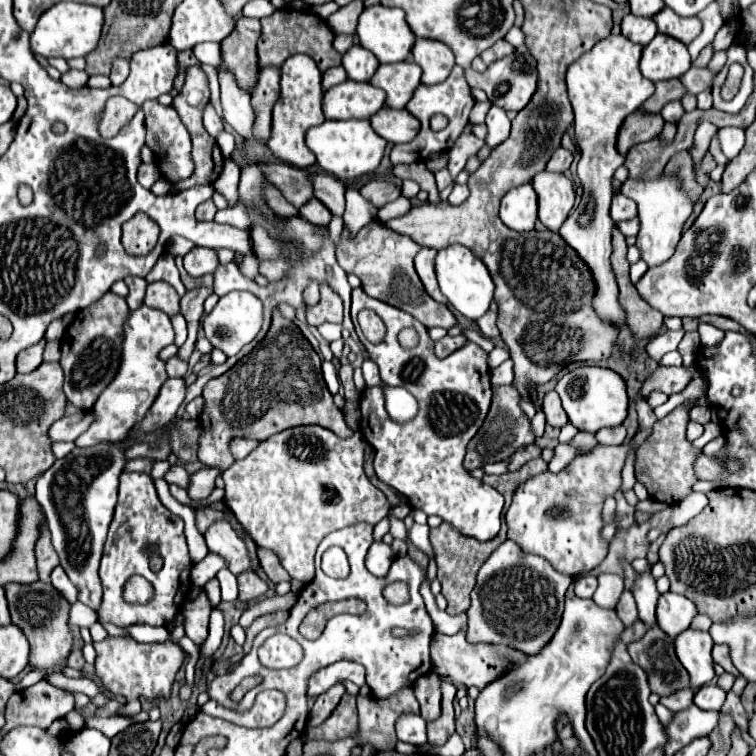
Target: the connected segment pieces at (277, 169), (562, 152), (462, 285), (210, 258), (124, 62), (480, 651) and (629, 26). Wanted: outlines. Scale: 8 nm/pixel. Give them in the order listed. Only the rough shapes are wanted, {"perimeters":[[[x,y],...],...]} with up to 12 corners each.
{"perimeters":[[[283,162],[263,170],[295,208],[313,198],[307,170]],[[559,146],[553,152],[547,170],[565,172],[573,154]],[[461,244],[439,250],[441,292],[469,320],[493,302],[487,266]],[[193,248],[183,256],[191,276],[217,270],[219,258],[211,248]],[[131,58],[113,60],[111,82],[115,86],[129,76]],[[433,634],[433,672],[479,690],[523,660],[509,646]],[[627,14],[621,34],[647,46],[657,26],[651,18]]]}

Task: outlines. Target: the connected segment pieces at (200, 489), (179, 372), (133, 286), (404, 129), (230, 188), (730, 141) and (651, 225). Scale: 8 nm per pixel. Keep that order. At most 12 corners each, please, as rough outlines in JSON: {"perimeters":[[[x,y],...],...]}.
{"perimeters":[[[219,468],[189,474],[187,494],[205,500],[215,486]],[[177,356],[167,360],[171,378],[181,378],[187,372],[187,364]],[[125,278],[131,310],[143,304],[145,278]],[[383,106],[373,130],[391,144],[409,142],[419,120],[407,110]],[[231,156],[223,160],[223,172],[213,188],[229,200],[237,202],[239,166]],[[721,130],[719,144],[729,158],[745,144],[745,130]],[[629,178],[637,246],[649,266],[669,260],[693,212],[681,178]]]}

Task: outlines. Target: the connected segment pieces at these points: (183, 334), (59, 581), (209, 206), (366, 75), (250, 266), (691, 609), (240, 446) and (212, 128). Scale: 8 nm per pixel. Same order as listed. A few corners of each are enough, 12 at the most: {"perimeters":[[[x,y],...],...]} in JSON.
{"perimeters":[[[181,314],[171,318],[175,328],[175,344],[187,340],[187,322]],[[57,566],[51,572],[51,584],[73,604],[77,588]],[[213,200],[203,202],[197,208],[199,220],[213,220],[217,206]],[[353,44],[343,68],[355,82],[369,82],[379,66],[373,52]],[[249,254],[241,268],[247,278],[257,276],[257,260]],[[673,592],[659,596],[657,624],[671,638],[687,630],[697,606]],[[233,440],[235,460],[249,456],[259,446],[255,440]],[[211,104],[205,108],[203,122],[213,138],[223,132],[223,120]]]}

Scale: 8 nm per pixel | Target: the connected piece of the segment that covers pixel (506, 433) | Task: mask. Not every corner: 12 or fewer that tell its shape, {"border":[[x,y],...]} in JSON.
{"border":[[515,386],[493,388],[481,430],[463,466],[509,458],[535,440],[531,420],[515,406]]}

